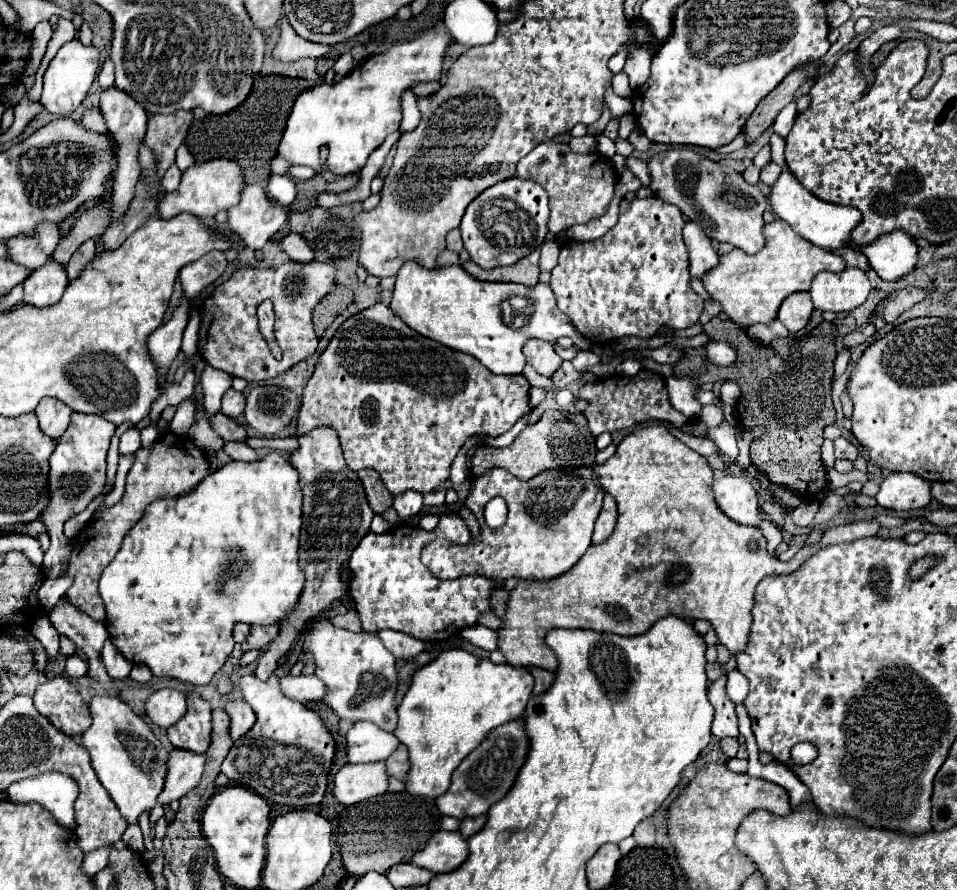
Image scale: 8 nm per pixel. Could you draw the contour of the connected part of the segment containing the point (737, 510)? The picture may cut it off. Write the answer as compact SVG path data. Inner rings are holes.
M725 474L713 482L713 492L717 504L725 514L729 514L731 520L757 526L763 532L769 544L769 554L773 554L777 544L783 540L781 530L771 520L761 516L757 488L751 484L751 480L743 474Z

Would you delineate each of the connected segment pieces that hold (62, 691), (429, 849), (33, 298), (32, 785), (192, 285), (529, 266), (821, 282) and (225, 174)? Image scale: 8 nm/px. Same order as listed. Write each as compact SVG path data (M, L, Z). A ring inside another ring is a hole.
M63 676L39 684L33 702L35 708L67 736L79 736L91 722L87 704L83 702L75 686Z
M439 830L429 838L423 850L413 854L411 862L431 872L451 872L465 862L467 854L467 842L459 832Z
M53 256L37 270L33 270L27 280L23 282L25 294L23 302L33 306L51 306L61 300L65 288L67 288L67 274L65 266L59 264Z
M47 772L15 782L7 790L7 798L13 804L41 804L53 814L57 824L67 830L75 828L73 800L77 798L77 784L65 774Z
M219 250L207 252L199 260L183 266L179 272L179 278L181 278L185 296L187 298L197 296L203 288L215 282L225 272L225 268L227 268L227 260L225 260L225 254Z
M531 252L529 256L525 256L521 262L513 264L513 266L485 270L469 260L463 264L463 270L469 272L473 278L485 280L485 282L519 282L525 286L533 286L533 284L537 284L537 278L539 278L537 262L539 262L539 252Z
M845 268L841 274L817 274L809 294L817 310L851 312L867 300L869 290L871 284L861 268Z
M217 158L203 164L193 164L183 172L179 188L175 192L165 192L165 196L161 196L161 202L157 204L157 214L161 218L171 218L181 212L187 212L197 218L213 218L219 210L227 210L237 204L241 188L241 168L235 162L227 158Z

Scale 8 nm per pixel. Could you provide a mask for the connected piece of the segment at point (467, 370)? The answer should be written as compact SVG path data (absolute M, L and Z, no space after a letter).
M375 304L347 318L319 356L313 376L303 388L297 432L305 434L317 426L331 426L339 434L351 470L377 470L393 496L405 490L425 494L449 478L453 458L469 436L501 436L531 410L529 388L525 376L493 374L477 358L423 338L385 304Z

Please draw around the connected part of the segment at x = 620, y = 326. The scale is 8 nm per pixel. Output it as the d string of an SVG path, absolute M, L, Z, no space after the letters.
M651 196L651 198L645 198L645 200L621 200L621 206L619 206L619 220L617 224L601 238L597 240L587 240L587 242L577 242L577 240L571 240L569 244L565 244L561 248L561 254L559 254L559 264L551 270L551 290L557 298L557 306L563 314L569 316L571 324L583 334L587 336L589 342L611 342L611 340L619 340L619 338L625 338L625 336L639 336L639 338L651 338L661 326L671 326L675 330L681 330L681 328L689 328L693 324L697 324L697 318L703 310L703 298L697 296L691 286L689 286L689 254L687 254L687 248L683 244L683 226L685 226L685 218L681 214L681 210L673 204L667 204L667 202L661 202L657 196Z

